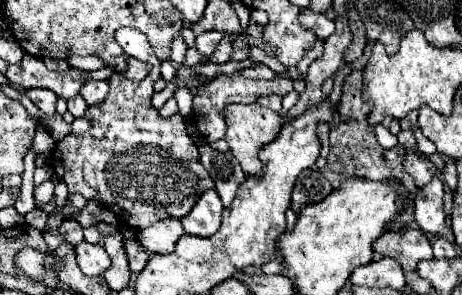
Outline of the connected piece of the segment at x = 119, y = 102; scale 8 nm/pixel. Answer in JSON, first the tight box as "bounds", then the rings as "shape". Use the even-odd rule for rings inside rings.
{"bounds":[52,56,214,230],"shape":[[[152,56],[150,64],[150,74],[140,82],[112,74],[106,100],[90,106],[84,114],[90,120],[90,130],[64,136],[52,152],[52,168],[66,182],[68,192],[100,200],[122,224],[140,230],[164,218],[184,218],[198,198],[214,188],[214,180],[202,166],[198,148],[184,128],[184,118],[180,114],[162,118],[150,106],[154,82],[162,78],[160,60]]]}

